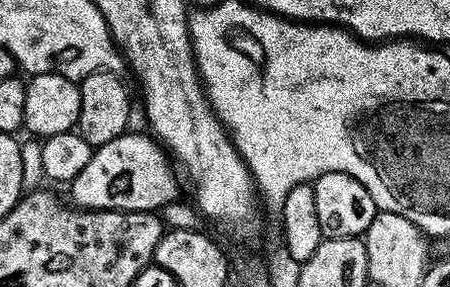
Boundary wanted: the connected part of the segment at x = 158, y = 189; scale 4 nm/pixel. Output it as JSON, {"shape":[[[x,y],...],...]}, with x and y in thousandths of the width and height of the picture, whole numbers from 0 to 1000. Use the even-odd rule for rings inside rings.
{"shape":[[[276,460],[249,484],[249,498],[220,505],[202,530],[187,596],[151,645],[153,697],[171,725],[340,742],[358,732],[358,714],[378,714],[393,693],[398,606],[371,523],[340,474],[318,463]]]}

